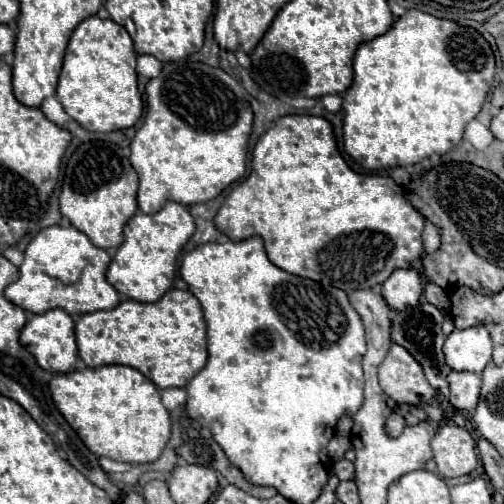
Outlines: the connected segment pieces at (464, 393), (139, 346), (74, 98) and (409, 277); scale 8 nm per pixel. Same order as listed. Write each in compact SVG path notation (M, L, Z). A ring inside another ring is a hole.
M449 372L447 376L449 382L449 402L455 406L459 412L471 412L477 406L479 400L479 390L481 390L481 378L479 374L473 372Z
M171 288L159 302L141 304L137 300L125 300L117 308L107 312L83 314L75 326L79 356L91 368L105 364L125 364L137 368L145 374L159 390L163 388L183 388L187 382L207 364L207 334L205 318L199 300L189 290Z
M91 16L71 34L63 70L57 84L57 98L65 112L91 132L113 132L133 126L143 112L143 98L137 88L137 54L131 36L113 20Z
M413 268L393 272L393 276L389 276L381 286L381 296L395 312L403 312L417 306L421 294L423 294L421 274Z

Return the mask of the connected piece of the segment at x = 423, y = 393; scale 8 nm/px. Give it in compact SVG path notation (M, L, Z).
M391 344L387 358L381 362L379 384L397 404L427 404L437 394L427 382L421 364L399 344Z

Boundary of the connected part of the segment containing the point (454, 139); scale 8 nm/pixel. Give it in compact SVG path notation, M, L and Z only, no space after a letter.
M407 10L381 36L363 42L353 58L355 80L343 94L343 144L345 152L365 170L413 166L431 154L445 154L461 140L467 122L483 108L495 78L491 44L469 26L435 18L423 10Z

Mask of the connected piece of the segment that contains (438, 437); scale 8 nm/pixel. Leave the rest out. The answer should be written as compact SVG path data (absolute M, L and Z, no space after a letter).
M445 422L433 436L431 448L439 474L443 478L465 476L475 472L477 468L475 440L467 428L461 428L453 422Z

